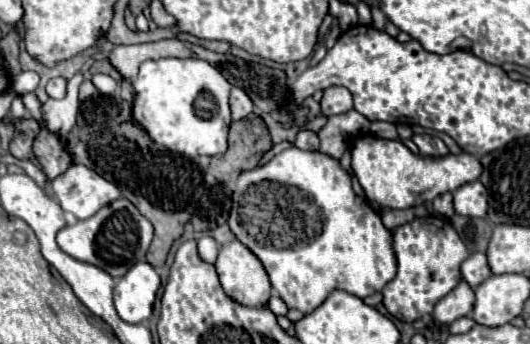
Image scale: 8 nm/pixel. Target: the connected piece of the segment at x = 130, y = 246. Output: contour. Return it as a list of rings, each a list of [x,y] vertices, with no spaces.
[[[117,199],[107,207],[101,207],[93,217],[67,225],[57,233],[57,245],[77,261],[91,263],[111,277],[121,277],[133,263],[145,261],[145,253],[153,239],[153,225],[137,211],[127,199]]]

